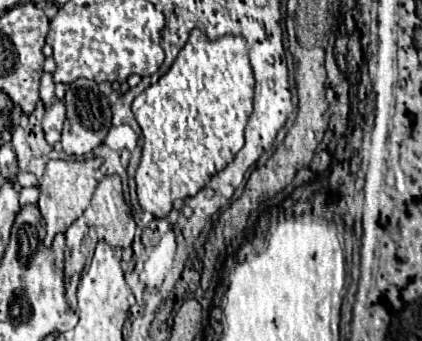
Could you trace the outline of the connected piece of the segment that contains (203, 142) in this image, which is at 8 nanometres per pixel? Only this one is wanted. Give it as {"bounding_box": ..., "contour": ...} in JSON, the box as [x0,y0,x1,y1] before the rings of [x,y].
{"bounding_box":[132,28,254,218],"contour":[[[194,28],[172,68],[132,102],[142,128],[144,148],[136,170],[138,202],[156,218],[166,218],[176,200],[200,192],[206,182],[234,160],[244,146],[244,128],[252,114],[254,74],[242,36],[210,42]]]}

